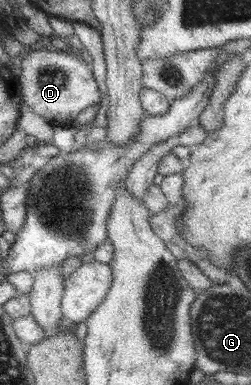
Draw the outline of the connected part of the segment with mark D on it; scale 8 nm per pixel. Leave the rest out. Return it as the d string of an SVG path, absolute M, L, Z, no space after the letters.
M38 50L38 52L26 52L16 60L19 68L17 78L21 102L28 105L30 111L46 119L52 127L65 127L76 124L76 116L84 108L98 104L100 102L100 90L92 77L90 64L81 58L76 58L66 52L48 52L48 50Z

